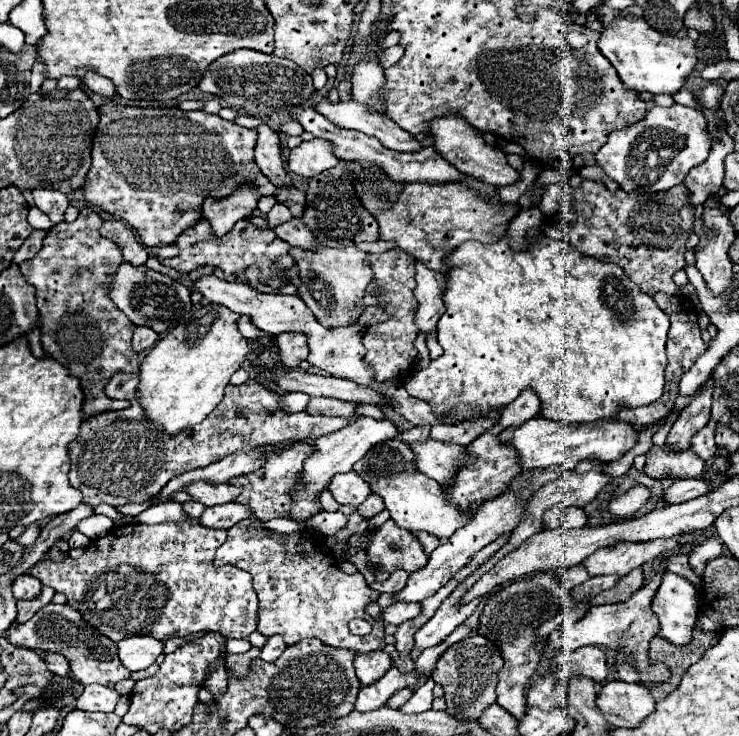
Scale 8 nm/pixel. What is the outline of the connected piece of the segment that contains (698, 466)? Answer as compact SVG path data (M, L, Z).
M653 445L653 449L647 453L647 463L643 473L655 481L663 479L697 479L705 471L705 461L697 459L693 451L681 451L681 455L669 455L665 447Z

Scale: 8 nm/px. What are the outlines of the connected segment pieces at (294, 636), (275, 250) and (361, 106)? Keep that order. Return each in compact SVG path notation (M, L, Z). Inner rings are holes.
M245 519L227 531L225 543L217 549L215 567L235 565L253 577L253 589L259 597L257 631L265 637L281 635L287 645L315 637L329 647L351 649L355 655L385 647L383 623L365 613L365 607L377 601L379 593L369 589L361 573L347 575L339 569L323 535L299 529L291 535L269 533ZM363 617L373 625L371 635L357 637L349 631L349 621Z
M203 219L191 227L191 231L185 231L185 235L181 235L181 239L177 239L175 243L181 251L179 257L173 259L159 259L163 265L177 269L179 273L191 273L197 267L203 265L213 265L219 267L225 273L225 281L241 281L243 283L243 271L249 265L259 265L261 273L259 273L259 283L267 283L267 279L271 275L275 275L277 271L289 269L293 267L293 259L289 255L289 245L285 241L281 241L275 231L271 229L261 229L261 227L253 227L251 221L241 221L237 223L237 227L233 227L233 231L229 231L229 235L217 239L211 231L209 231L209 223L205 223Z
M323 97L317 101L311 101L311 105L317 113L327 117L337 127L355 129L369 137L375 137L387 149L393 149L393 151L419 151L421 149L421 143L413 135L397 127L397 123L393 123L391 119L383 119L381 115L371 111L365 103L359 103L353 99L331 103L329 99Z

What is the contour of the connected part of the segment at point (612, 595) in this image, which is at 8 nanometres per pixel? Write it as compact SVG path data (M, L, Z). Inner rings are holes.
M631 571L629 575L625 575L617 587L609 589L609 591L601 591L599 595L589 599L589 605L607 605L607 603L621 603L627 601L639 587L643 585L643 571Z

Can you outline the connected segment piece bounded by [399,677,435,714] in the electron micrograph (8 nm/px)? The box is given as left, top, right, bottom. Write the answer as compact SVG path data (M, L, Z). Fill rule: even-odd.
M430 677L419 689L417 689L417 691L413 693L411 699L409 699L409 701L407 701L407 703L405 703L405 705L403 705L399 710L407 714L421 713L430 710L434 700L434 686L435 682Z

